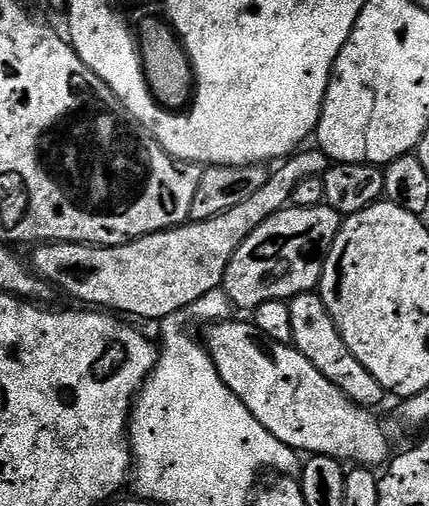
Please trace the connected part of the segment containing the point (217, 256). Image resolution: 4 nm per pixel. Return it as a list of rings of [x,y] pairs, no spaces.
[[[319,147],[305,148],[297,151],[283,163],[277,164],[266,179],[266,187],[261,187],[246,199],[246,203],[238,203],[238,207],[230,207],[222,215],[205,221],[189,220],[187,223],[176,226],[175,229],[164,229],[161,233],[151,233],[139,237],[136,241],[128,241],[125,245],[77,245],[74,241],[63,243],[44,243],[30,256],[30,264],[39,277],[43,277],[49,285],[85,301],[85,306],[95,307],[100,311],[115,311],[129,318],[141,317],[144,321],[159,323],[165,317],[173,317],[175,313],[184,313],[191,310],[192,305],[206,291],[221,288],[226,275],[226,267],[238,251],[242,242],[251,235],[266,219],[270,219],[278,211],[282,211],[291,202],[294,187],[302,183],[302,179],[321,176],[330,164],[328,156]]]

